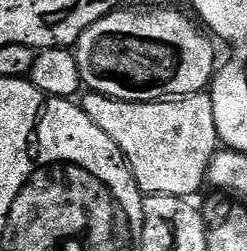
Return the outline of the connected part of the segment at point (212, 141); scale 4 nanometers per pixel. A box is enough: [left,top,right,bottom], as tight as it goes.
[82,91,220,198]

